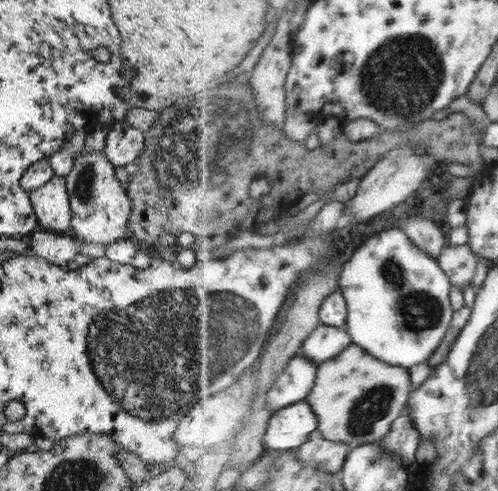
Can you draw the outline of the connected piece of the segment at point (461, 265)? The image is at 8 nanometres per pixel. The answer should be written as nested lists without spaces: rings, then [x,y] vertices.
[[[465,243],[455,247],[448,246],[437,260],[452,284],[465,290],[472,287],[473,280],[477,276],[477,262],[480,259],[478,254],[472,252],[472,247]]]

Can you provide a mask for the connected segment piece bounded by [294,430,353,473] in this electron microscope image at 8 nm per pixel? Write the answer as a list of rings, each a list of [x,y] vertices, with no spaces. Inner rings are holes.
[[[315,430],[309,441],[294,450],[294,456],[301,462],[317,462],[323,470],[337,473],[344,467],[344,461],[352,449],[351,444],[329,441],[319,430]]]

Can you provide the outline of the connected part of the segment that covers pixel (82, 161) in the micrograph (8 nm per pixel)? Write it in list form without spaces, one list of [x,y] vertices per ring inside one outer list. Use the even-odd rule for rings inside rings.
[[[82,152],[73,158],[73,166],[64,176],[70,209],[70,229],[67,234],[83,244],[107,246],[128,239],[126,225],[131,202],[125,190],[119,187],[113,169],[114,166],[103,152]]]

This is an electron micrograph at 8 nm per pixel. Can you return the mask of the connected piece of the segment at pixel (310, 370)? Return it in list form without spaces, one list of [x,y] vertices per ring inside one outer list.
[[[302,353],[293,356],[275,379],[263,405],[275,413],[286,406],[305,401],[315,386],[319,372],[319,366],[314,363]]]

